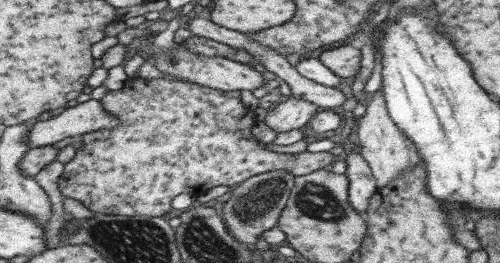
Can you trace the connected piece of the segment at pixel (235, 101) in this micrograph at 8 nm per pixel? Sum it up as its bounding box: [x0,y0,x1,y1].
[59,78,333,216]

